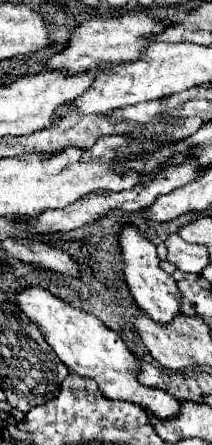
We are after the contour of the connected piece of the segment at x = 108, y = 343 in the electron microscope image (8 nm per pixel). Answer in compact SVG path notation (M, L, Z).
M43 287L21 289L17 293L17 305L39 327L45 341L53 347L53 351L69 367L69 371L95 379L105 397L145 405L159 419L173 417L179 411L179 401L171 397L167 391L145 387L137 381L139 367L135 355L127 349L123 339L113 329L109 329L103 321L99 321L95 315L79 307L73 307L71 303L55 297Z

